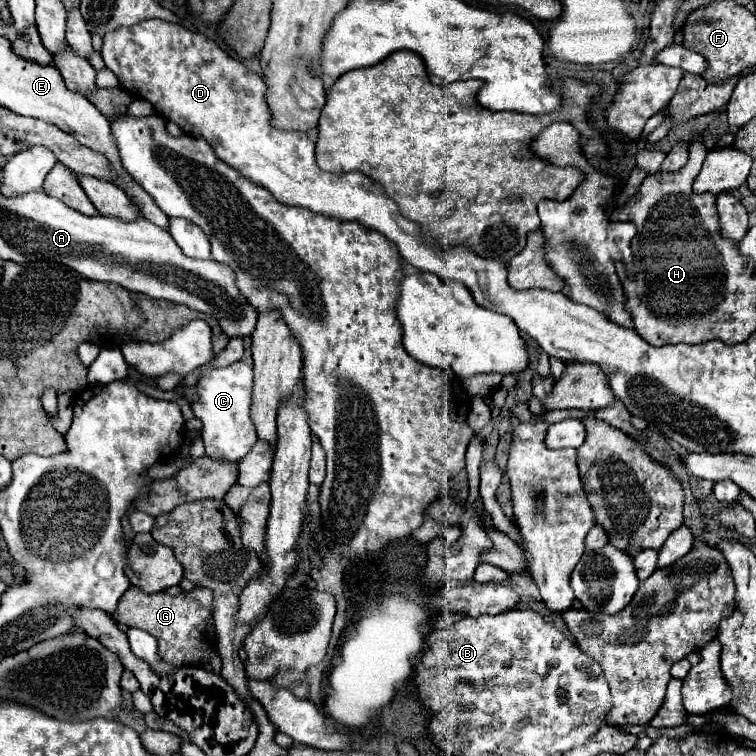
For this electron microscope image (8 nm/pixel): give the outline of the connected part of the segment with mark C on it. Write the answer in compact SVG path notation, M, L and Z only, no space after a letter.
M244 361L232 363L220 369L206 369L194 387L192 395L192 411L194 417L202 421L202 439L206 445L206 455L214 459L240 461L252 449L258 439L250 409L252 409L252 385L254 385L254 369Z

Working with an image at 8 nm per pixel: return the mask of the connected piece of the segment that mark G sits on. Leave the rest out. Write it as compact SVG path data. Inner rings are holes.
M130 587L120 597L118 609L114 611L112 617L116 623L138 627L154 635L158 639L160 655L166 661L178 665L204 665L208 663L210 651L216 647L214 621L212 621L212 591L204 587L194 587L192 591L180 595L168 595L168 593L146 595L138 587Z

